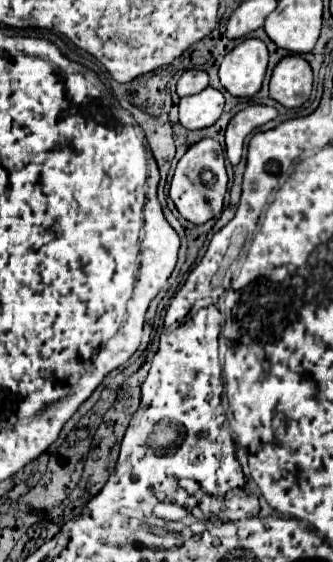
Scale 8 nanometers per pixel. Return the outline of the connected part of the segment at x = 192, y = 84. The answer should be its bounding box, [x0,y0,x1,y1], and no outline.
[178,70,208,96]

